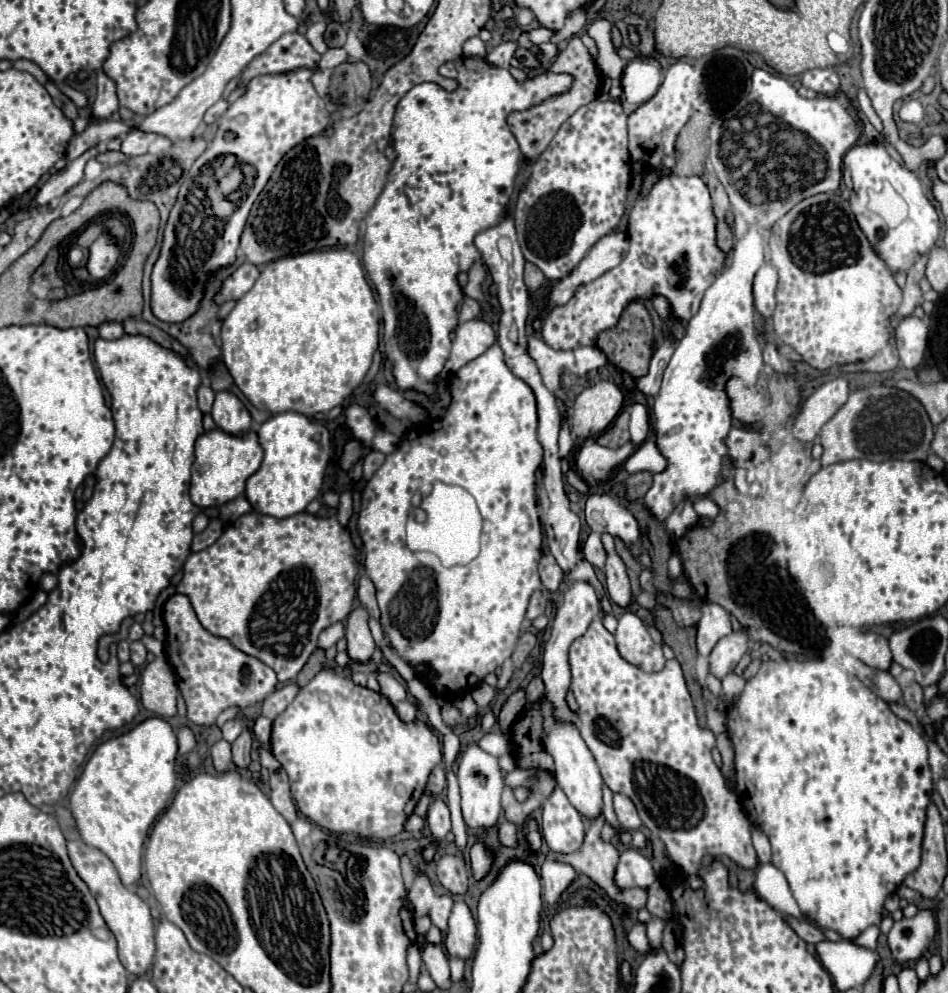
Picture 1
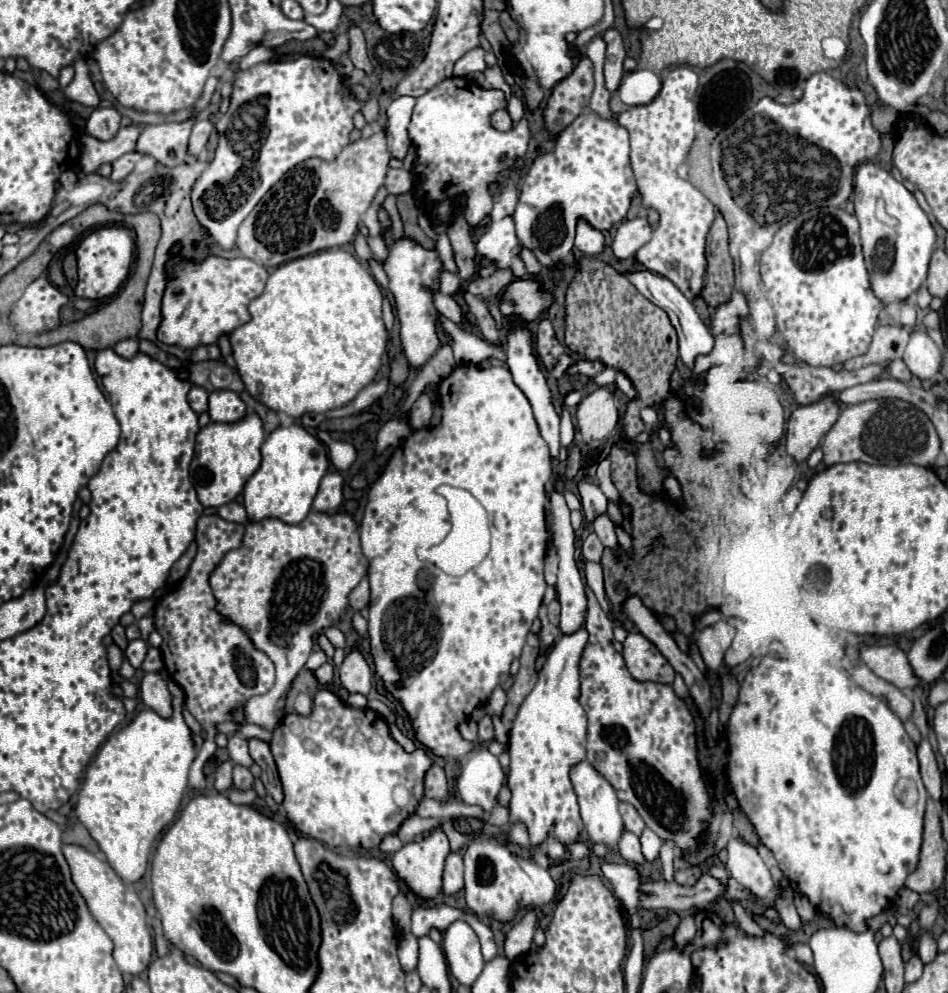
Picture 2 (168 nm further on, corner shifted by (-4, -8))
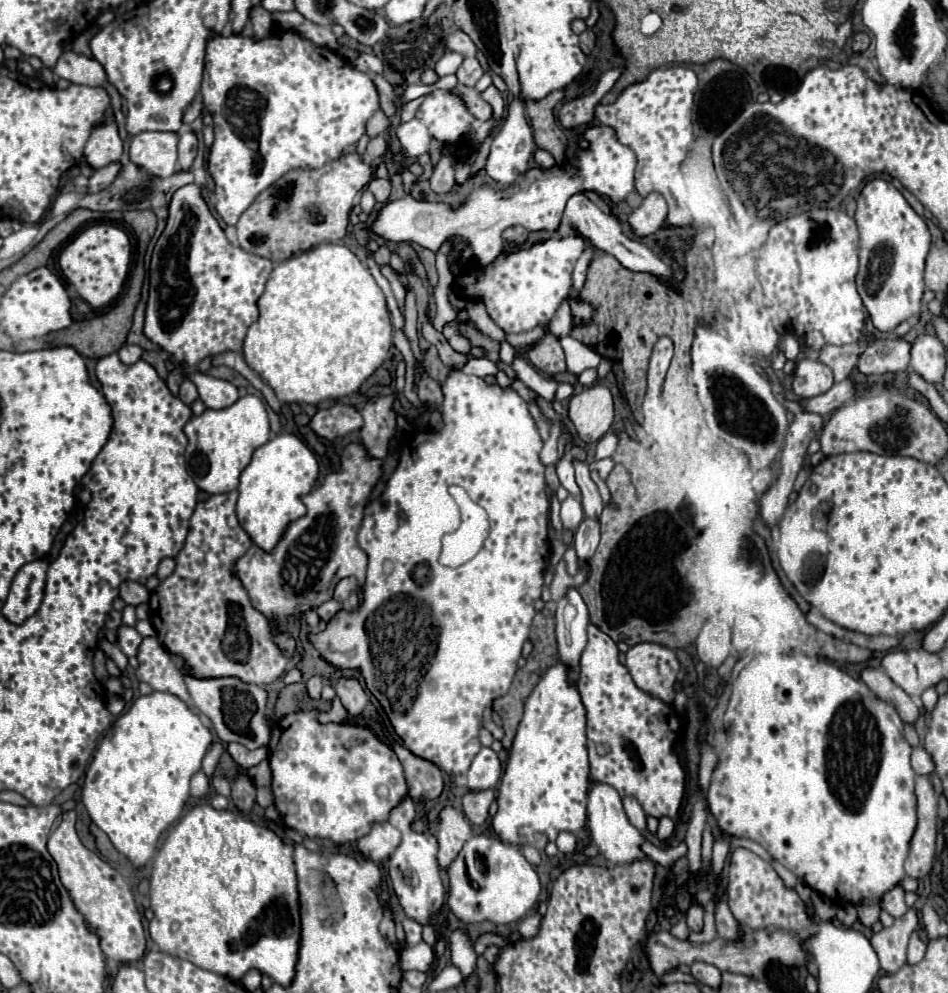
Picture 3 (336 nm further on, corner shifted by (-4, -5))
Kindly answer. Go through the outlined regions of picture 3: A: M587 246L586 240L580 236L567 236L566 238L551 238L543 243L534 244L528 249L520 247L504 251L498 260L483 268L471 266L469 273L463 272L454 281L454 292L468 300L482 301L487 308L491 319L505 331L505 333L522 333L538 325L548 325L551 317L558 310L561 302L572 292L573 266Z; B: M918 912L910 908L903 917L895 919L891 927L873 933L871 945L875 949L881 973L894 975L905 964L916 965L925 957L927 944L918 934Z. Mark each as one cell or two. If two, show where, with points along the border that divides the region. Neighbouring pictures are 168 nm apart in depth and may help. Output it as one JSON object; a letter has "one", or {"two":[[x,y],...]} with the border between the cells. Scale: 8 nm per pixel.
{"A":"one","B":{"two":[[916,931],[908,940],[905,955],[906,963]]}}

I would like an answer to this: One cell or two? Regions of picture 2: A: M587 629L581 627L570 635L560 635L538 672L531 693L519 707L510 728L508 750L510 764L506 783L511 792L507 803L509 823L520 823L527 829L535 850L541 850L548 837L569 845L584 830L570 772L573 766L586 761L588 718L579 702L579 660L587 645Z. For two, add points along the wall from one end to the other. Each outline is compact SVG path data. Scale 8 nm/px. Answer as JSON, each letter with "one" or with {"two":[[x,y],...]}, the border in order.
{"A":"one"}

